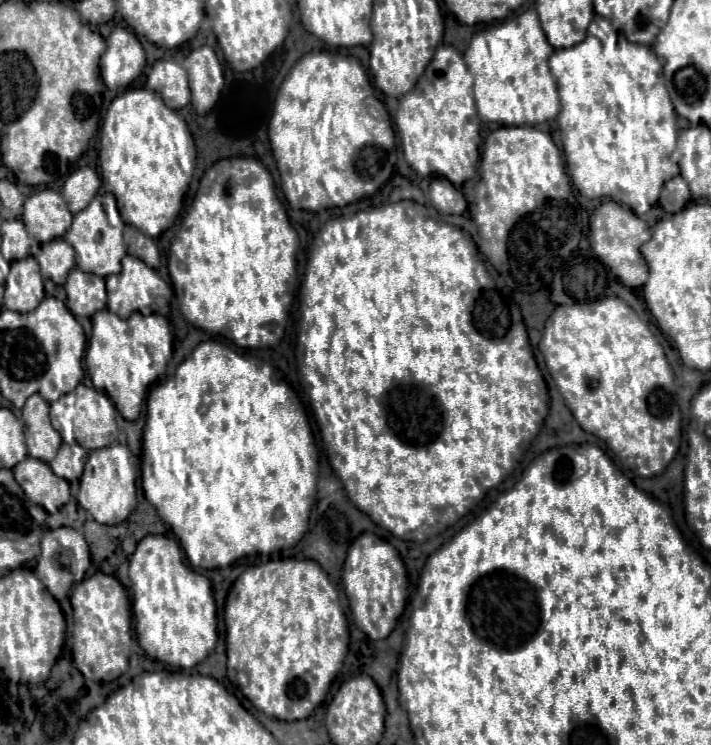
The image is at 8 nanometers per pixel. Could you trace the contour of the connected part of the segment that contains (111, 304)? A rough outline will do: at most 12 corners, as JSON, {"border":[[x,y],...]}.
{"border":[[138,257],[106,277],[108,309],[168,315],[172,289]]}

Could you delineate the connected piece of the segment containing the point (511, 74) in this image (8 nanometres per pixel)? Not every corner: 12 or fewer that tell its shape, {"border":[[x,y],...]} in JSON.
{"border":[[534,9],[476,33],[462,59],[480,119],[558,115],[554,47]]}

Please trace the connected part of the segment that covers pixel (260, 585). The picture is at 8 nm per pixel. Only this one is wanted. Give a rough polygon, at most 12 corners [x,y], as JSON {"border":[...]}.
{"border":[[312,559],[234,581],[227,672],[268,717],[306,719],[348,651]]}

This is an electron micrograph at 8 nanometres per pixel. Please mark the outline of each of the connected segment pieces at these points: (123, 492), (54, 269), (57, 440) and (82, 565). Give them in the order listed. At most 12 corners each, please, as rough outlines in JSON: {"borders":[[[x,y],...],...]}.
{"borders":[[[126,445],[88,453],[78,503],[102,525],[136,509]],[[64,239],[42,245],[44,279],[64,285],[74,267],[74,249]],[[38,393],[22,407],[30,457],[50,463],[62,445]],[[70,527],[48,531],[36,577],[56,601],[82,581],[90,551]]]}

